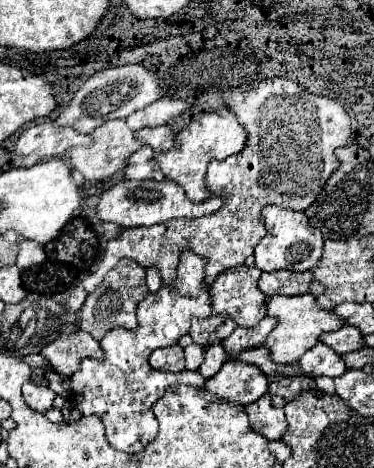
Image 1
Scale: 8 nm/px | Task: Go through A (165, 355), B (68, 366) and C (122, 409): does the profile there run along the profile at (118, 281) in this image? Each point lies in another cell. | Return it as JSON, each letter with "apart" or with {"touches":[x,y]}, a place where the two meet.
{"A":"apart","B":{"touches":[88,334]},"C":{"touches":[135,317]}}

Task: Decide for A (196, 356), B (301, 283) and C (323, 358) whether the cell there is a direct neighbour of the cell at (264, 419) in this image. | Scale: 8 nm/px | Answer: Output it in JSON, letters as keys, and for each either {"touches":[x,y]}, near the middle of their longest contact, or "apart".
{"A":"apart","B":"apart","C":"apart"}

